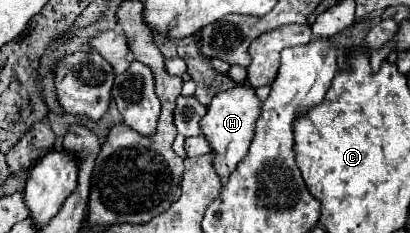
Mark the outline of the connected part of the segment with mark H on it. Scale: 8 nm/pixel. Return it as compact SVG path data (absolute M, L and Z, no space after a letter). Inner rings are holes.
M238 85L234 89L222 91L208 105L208 113L200 121L200 129L206 137L206 141L210 143L210 149L214 155L212 165L214 165L220 181L228 181L228 177L236 169L238 161L246 155L246 149L250 145L250 137L254 135L254 125L256 125L260 109L262 109L262 103L254 95L254 89L250 89L248 85Z

